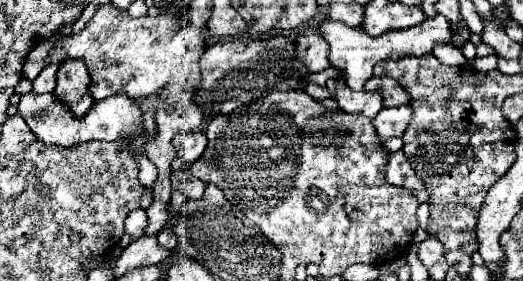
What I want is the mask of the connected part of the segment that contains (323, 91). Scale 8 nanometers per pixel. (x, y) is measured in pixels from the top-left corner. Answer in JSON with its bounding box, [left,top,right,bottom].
[304,83,334,100]

